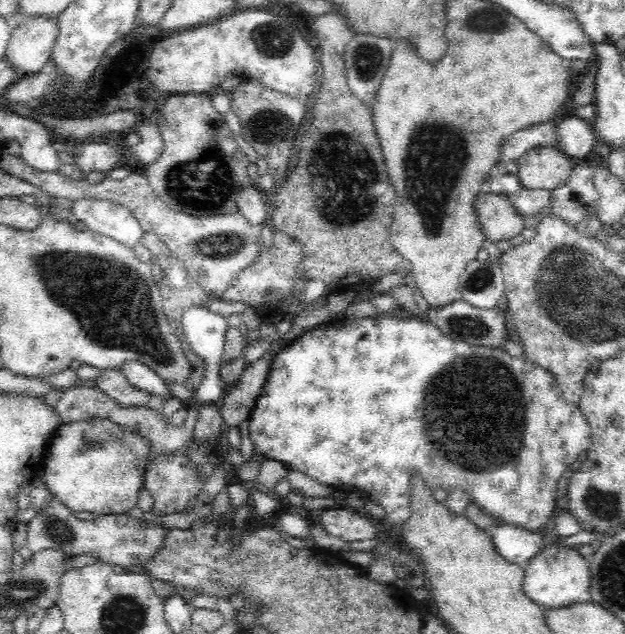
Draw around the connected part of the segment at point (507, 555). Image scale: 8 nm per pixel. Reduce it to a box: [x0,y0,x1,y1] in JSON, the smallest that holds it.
[490,523,544,570]

